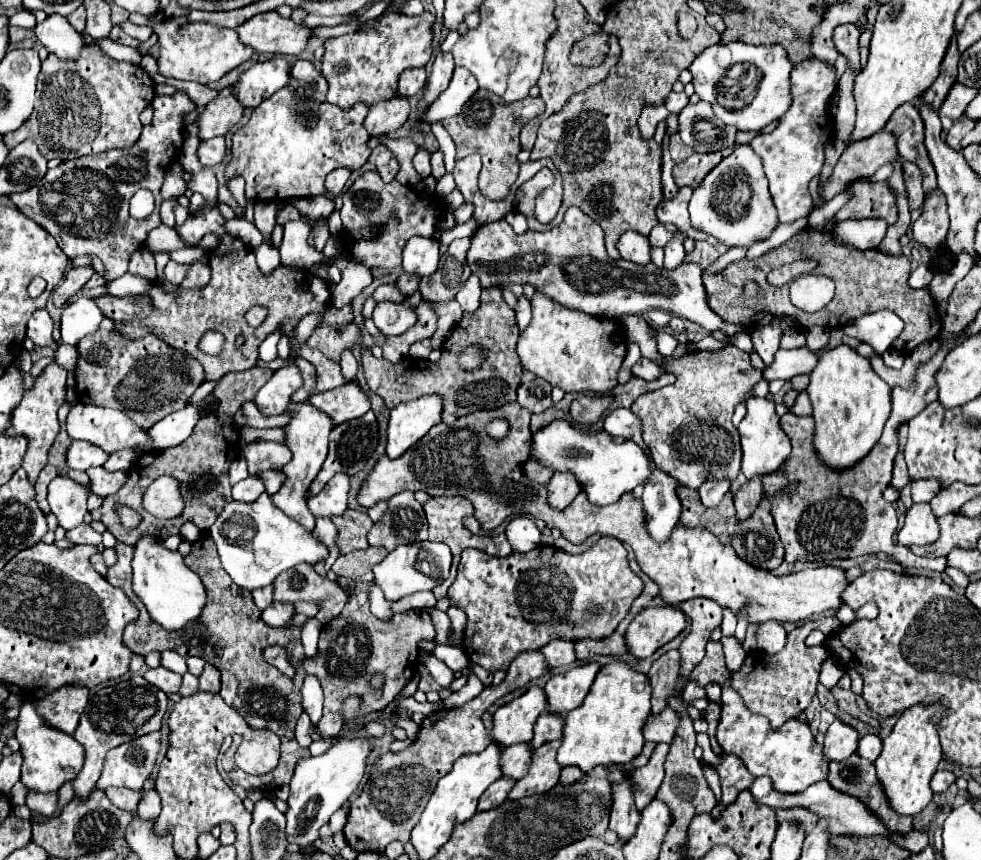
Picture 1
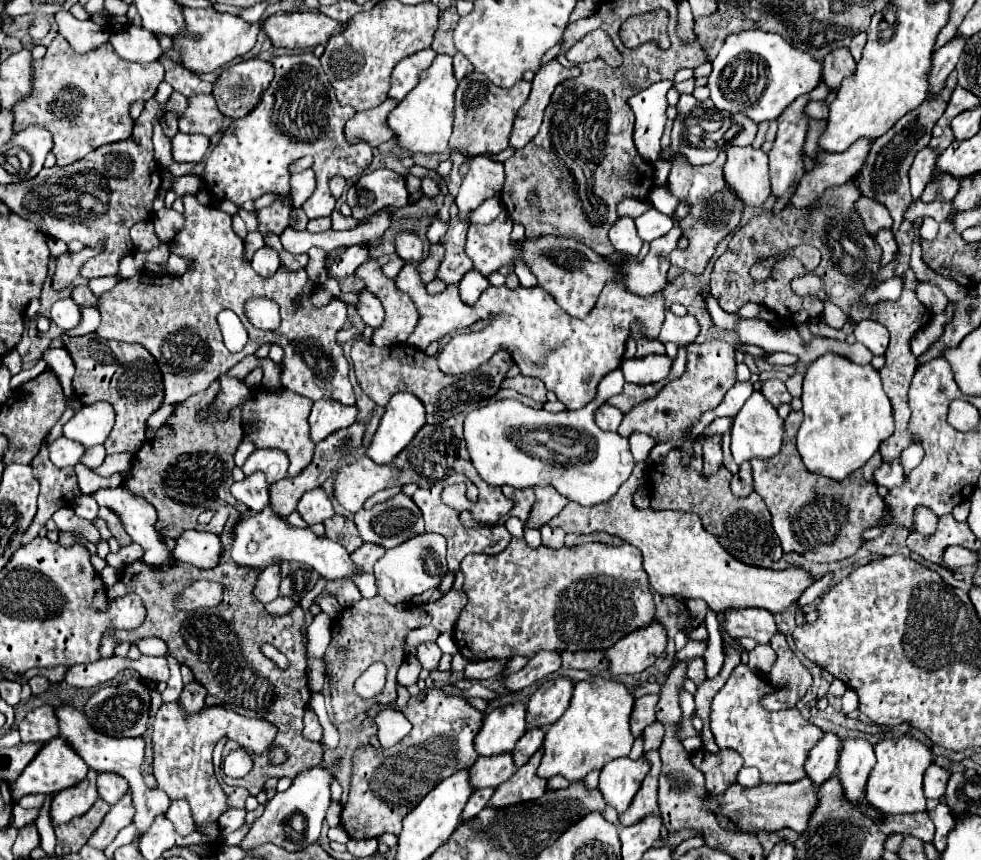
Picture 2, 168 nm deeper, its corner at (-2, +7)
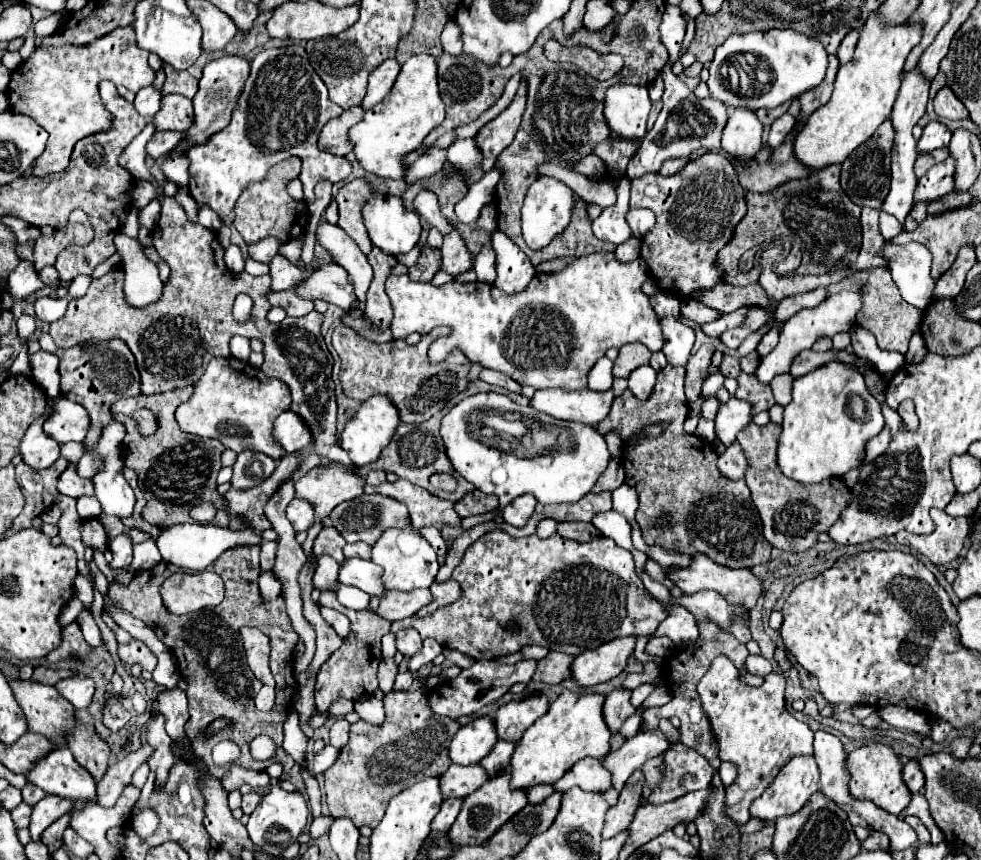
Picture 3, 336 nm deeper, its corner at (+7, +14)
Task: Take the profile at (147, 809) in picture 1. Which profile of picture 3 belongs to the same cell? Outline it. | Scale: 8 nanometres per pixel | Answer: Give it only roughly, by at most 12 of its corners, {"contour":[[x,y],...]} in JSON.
{"contour":[[152,747],[128,753],[98,783],[96,803],[110,809],[146,763]]}

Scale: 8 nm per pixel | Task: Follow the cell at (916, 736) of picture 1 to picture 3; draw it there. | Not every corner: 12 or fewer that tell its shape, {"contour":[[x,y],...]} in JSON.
{"contour":[[870,743],[848,759],[850,793],[900,815],[912,801],[904,763]]}

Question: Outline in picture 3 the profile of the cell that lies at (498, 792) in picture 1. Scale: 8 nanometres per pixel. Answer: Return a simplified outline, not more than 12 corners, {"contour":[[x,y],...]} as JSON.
{"contour":[[462,797],[444,801],[432,831],[450,829],[460,813]]}

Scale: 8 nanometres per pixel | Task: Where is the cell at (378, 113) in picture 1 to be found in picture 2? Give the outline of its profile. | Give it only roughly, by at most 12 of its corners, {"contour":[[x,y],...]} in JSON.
{"contour":[[387,98],[357,112],[345,124],[349,144],[371,148],[391,140],[387,116],[397,102]]}

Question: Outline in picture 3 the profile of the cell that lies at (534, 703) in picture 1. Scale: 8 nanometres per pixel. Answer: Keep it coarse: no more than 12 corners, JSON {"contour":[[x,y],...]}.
{"contour":[[494,717],[460,727],[452,763],[482,761],[498,741]]}

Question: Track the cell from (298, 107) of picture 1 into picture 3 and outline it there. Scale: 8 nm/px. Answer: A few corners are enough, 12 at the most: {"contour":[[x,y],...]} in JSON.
{"contour":[[304,45],[260,51],[230,125],[188,151],[190,195],[224,225],[298,155],[306,205],[346,157],[318,147],[342,107]]}

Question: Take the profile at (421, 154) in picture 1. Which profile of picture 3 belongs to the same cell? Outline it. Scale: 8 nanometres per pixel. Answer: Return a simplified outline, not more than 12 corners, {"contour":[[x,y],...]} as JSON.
{"contour":[[422,189],[414,199],[416,213],[442,235],[452,223],[440,213],[438,197]]}

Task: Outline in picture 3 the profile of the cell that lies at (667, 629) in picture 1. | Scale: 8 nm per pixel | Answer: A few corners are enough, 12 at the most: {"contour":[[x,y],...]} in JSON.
{"contour":[[636,635],[580,653],[572,679],[584,687],[614,679]]}

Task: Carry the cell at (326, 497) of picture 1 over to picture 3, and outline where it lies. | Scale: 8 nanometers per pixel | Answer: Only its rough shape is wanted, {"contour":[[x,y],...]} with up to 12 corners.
{"contour":[[292,499],[286,517],[296,531],[314,523],[314,507]]}

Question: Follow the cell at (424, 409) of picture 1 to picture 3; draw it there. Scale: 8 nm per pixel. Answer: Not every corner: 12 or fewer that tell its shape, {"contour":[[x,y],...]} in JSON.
{"contour":[[390,397],[362,403],[342,431],[354,465],[374,463],[400,425]]}

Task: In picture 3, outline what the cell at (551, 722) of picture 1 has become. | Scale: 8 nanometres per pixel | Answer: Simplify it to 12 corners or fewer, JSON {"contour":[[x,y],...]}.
{"contour":[[498,741],[480,765],[488,775],[508,769],[514,741]]}

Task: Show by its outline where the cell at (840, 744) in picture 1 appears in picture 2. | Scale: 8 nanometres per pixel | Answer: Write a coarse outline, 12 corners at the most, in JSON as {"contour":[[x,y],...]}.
{"contour":[[827,732],[809,752],[807,778],[821,786],[837,768],[841,740]]}

